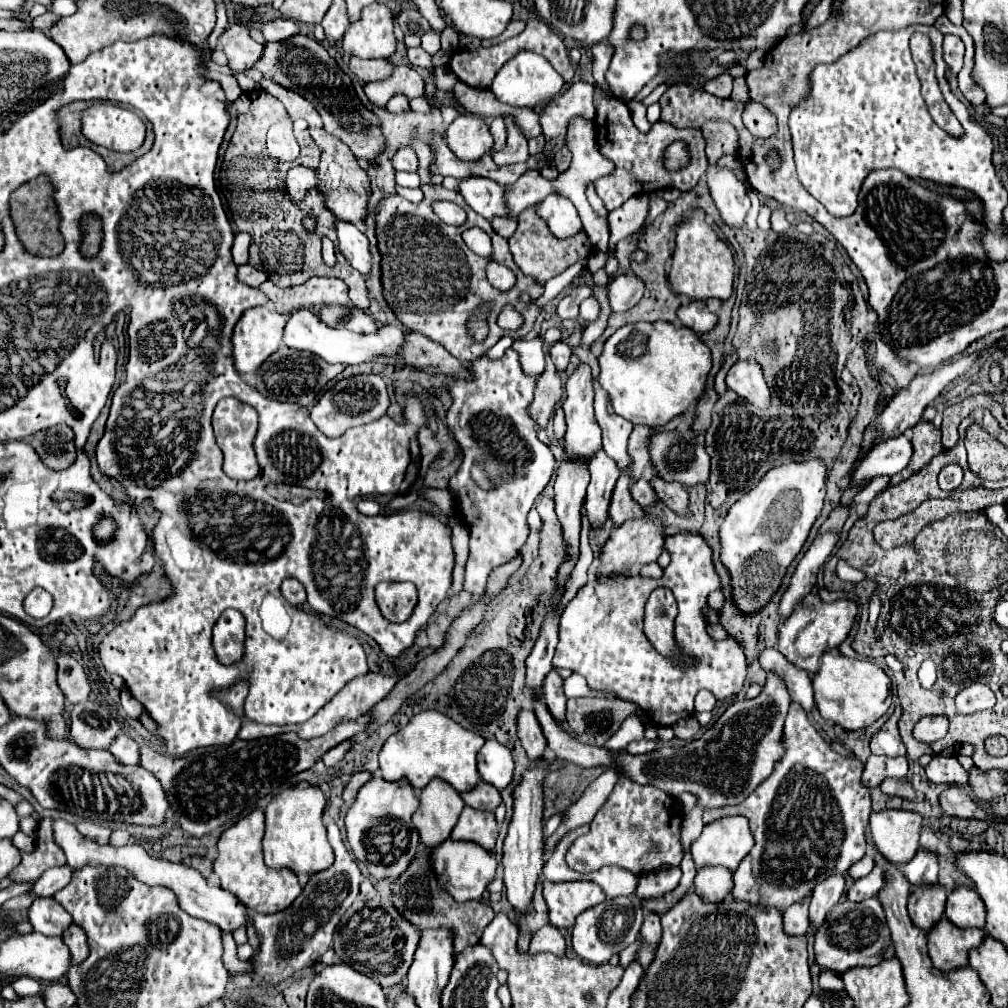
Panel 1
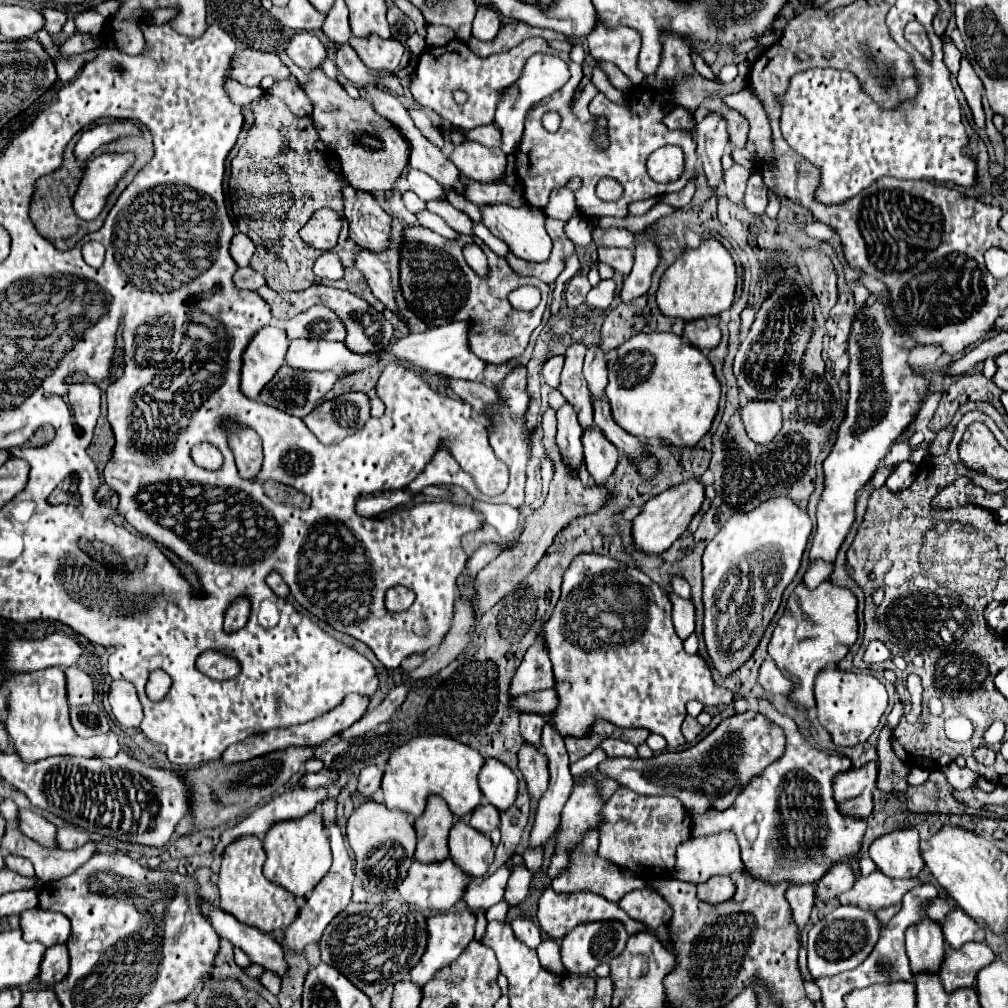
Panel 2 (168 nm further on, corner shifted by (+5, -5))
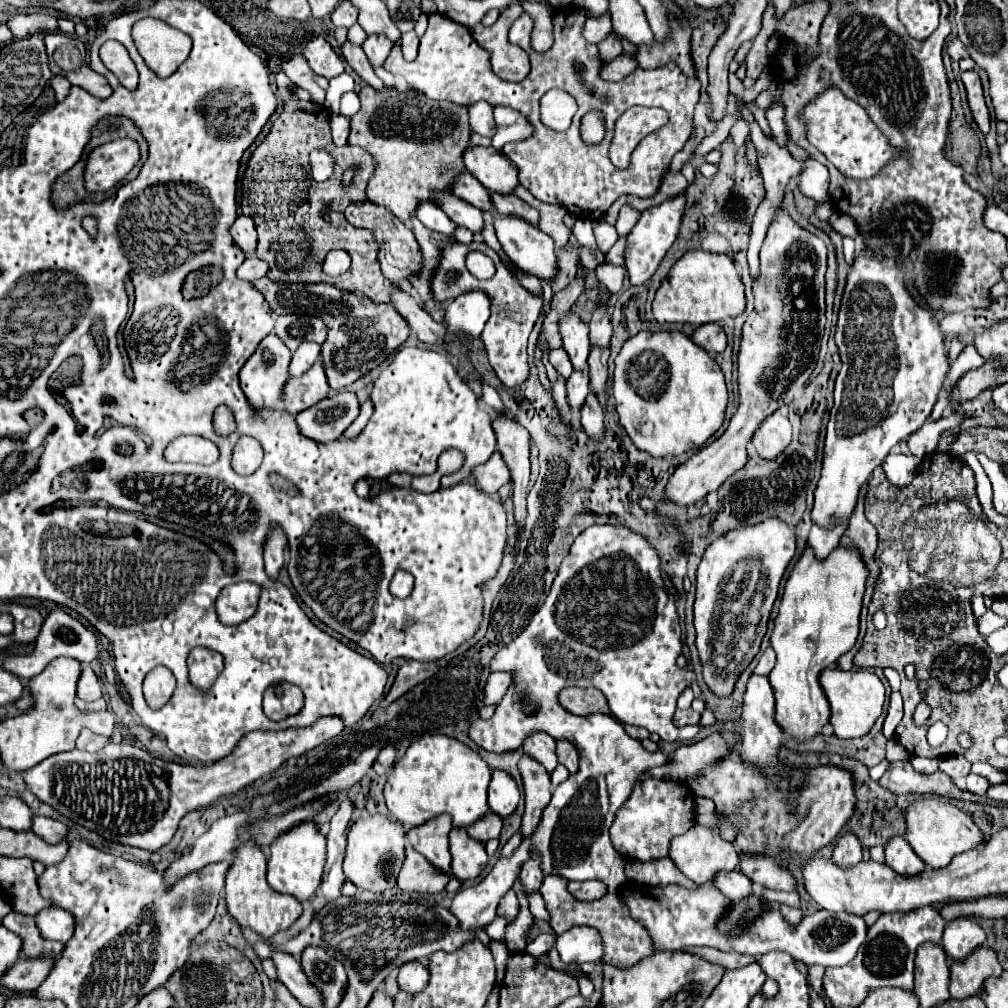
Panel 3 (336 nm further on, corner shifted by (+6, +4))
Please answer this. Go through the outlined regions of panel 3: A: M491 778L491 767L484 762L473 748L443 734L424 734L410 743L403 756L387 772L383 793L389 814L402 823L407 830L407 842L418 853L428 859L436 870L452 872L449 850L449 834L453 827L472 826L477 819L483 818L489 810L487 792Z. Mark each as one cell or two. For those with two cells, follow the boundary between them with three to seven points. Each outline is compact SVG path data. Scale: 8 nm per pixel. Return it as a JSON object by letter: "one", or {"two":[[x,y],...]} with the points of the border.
{"A":{"two":[[453,826],[449,816],[441,813],[407,830]]}}

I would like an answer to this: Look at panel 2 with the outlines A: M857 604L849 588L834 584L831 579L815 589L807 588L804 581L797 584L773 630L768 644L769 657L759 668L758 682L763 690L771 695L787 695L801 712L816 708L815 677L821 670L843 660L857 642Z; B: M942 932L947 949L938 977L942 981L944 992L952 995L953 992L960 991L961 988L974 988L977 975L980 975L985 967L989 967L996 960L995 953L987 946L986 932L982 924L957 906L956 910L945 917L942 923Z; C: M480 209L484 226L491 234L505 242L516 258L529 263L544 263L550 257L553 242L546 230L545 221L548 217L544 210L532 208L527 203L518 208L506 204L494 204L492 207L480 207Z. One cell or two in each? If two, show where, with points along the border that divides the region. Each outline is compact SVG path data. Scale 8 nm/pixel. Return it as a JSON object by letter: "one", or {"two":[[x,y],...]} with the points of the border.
{"A":{"two":[[769,657],[790,683],[787,694]]},"B":{"two":[[985,943],[967,942],[956,949],[949,946],[947,948]]},"C":"one"}

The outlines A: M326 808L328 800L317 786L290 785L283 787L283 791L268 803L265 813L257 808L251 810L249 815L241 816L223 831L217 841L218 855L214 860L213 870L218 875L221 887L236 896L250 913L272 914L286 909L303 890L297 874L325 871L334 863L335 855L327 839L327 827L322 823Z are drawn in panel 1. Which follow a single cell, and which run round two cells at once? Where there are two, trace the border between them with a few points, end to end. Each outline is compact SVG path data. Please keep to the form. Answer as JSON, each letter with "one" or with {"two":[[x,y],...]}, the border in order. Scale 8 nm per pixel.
{"A":{"two":[[265,813],[264,831],[260,843],[263,860],[270,867],[290,868],[296,874]]}}

